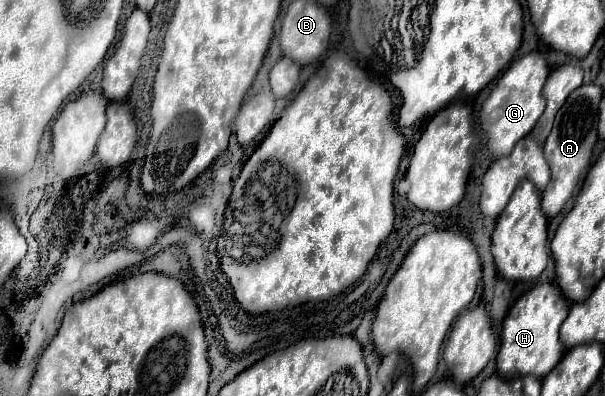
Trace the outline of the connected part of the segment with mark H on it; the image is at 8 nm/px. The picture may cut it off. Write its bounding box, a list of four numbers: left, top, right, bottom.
[496,283,570,379]

